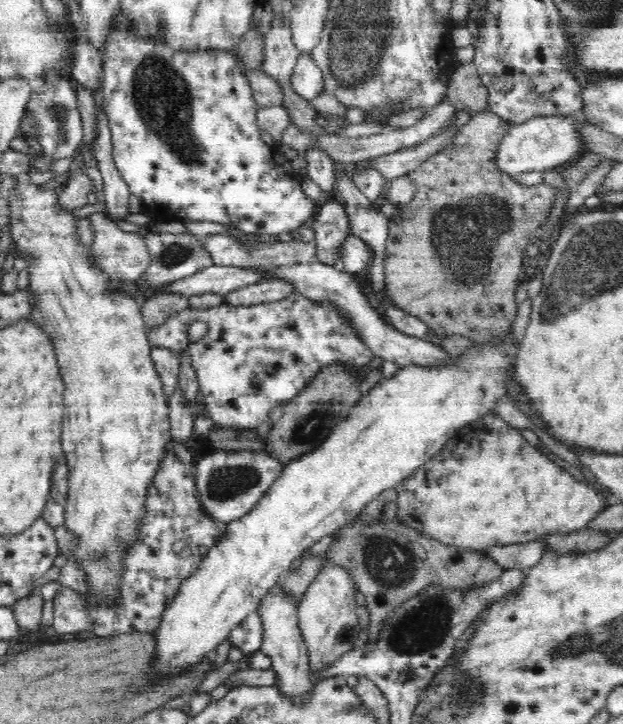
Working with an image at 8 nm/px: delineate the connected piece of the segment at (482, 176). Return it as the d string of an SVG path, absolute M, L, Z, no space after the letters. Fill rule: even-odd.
M484 110L471 115L470 120L458 129L456 138L452 140L452 144L446 150L432 154L428 160L420 162L416 170L406 174L406 177L410 177L410 181L416 185L416 194L408 204L398 207L394 216L388 221L389 235L383 259L384 288L379 293L375 293L375 296L372 296L372 302L376 304L377 310L384 312L386 306L399 308L400 311L406 312L407 315L420 319L429 330L433 330L441 338L456 335L467 336L472 342L474 339L483 341L493 339L494 336L502 336L503 333L512 330L512 322L514 322L516 310L518 310L514 294L516 294L518 285L521 284L518 280L518 274L521 274L522 260L524 260L524 252L526 252L526 248L522 248L522 246L526 246L532 236L538 236L540 226L545 223L545 220L550 215L553 207L552 203L560 189L554 188L544 183L544 181L540 182L540 184L534 184L534 186L526 186L511 178L510 175L500 174L496 170L495 163L492 162L496 144L509 131L510 127L509 123L503 122L492 111Z

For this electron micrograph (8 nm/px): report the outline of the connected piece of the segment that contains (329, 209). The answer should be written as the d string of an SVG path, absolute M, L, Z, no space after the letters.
M338 198L323 200L315 215L312 228L315 232L317 252L313 258L334 267L339 260L335 253L350 234L345 205Z

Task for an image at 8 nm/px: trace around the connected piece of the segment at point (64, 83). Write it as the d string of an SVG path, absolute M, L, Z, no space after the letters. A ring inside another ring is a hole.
M66 79L56 82L34 82L30 100L27 104L31 121L37 126L37 140L44 154L52 156L56 160L78 155L82 148L83 120L78 110L75 84Z

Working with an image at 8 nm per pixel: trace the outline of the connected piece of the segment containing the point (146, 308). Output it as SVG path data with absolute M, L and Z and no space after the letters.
M162 292L142 303L140 312L146 328L150 328L150 326L164 324L172 315L182 312L187 307L187 296Z

